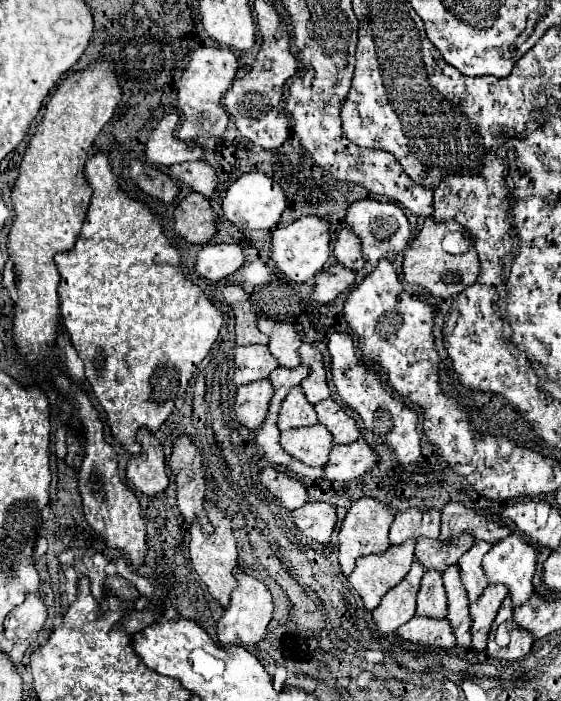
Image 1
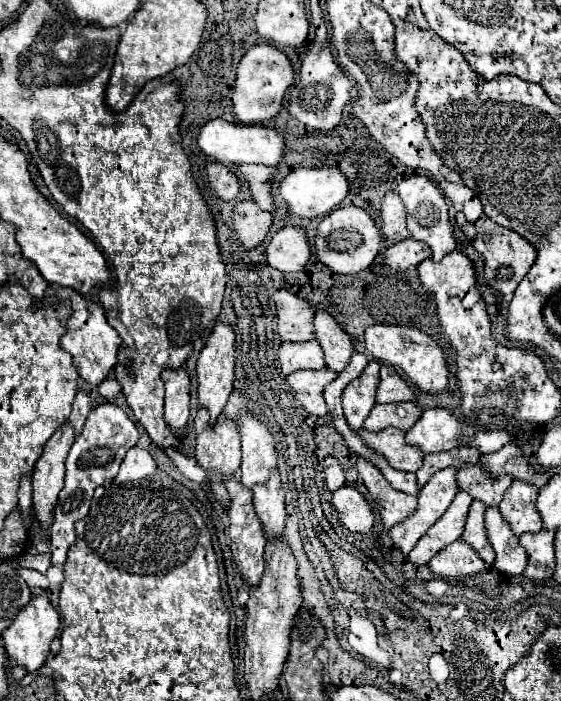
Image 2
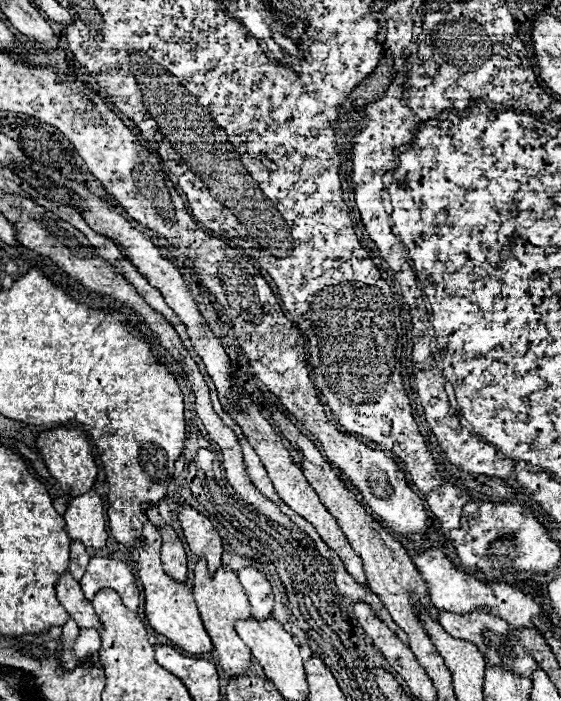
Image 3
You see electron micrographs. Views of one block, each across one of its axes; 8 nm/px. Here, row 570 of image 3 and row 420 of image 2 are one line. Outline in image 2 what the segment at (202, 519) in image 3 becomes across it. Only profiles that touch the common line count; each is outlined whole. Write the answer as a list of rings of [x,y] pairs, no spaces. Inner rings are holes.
[[[216,322],[212,328],[212,334],[206,340],[206,346],[202,348],[196,364],[196,374],[198,374],[198,404],[210,410],[210,424],[216,422],[218,414],[224,410],[226,400],[230,392],[234,390],[234,364],[236,364],[236,334],[230,324]]]

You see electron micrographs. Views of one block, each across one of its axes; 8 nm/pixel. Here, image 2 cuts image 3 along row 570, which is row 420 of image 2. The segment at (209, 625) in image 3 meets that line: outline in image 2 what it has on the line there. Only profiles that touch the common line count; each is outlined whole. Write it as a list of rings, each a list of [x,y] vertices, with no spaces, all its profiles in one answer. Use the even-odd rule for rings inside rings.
[[[200,408],[196,418],[194,418],[194,430],[196,430],[196,460],[206,470],[208,480],[210,480],[210,490],[214,492],[216,500],[220,500],[224,506],[228,506],[228,490],[226,490],[222,478],[234,476],[238,472],[238,466],[240,466],[238,424],[234,420],[230,420],[226,414],[220,414],[218,422],[214,426],[210,426],[206,410]]]

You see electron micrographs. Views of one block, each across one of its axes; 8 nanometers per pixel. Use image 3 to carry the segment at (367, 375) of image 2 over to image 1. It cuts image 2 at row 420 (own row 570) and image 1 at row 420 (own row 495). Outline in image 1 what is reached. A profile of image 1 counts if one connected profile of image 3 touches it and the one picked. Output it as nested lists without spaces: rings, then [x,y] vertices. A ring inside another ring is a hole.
[[[294,386],[282,402],[280,416],[278,416],[278,430],[290,430],[290,428],[300,428],[310,424],[316,424],[314,406],[306,402],[302,390]]]

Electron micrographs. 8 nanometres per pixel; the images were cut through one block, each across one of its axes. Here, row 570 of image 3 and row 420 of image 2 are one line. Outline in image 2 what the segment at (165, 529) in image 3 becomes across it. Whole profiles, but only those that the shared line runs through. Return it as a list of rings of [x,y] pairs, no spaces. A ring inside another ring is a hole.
[[[184,368],[162,372],[162,380],[166,384],[166,404],[164,404],[164,420],[170,430],[178,436],[186,436],[186,422],[190,414],[190,376]]]

